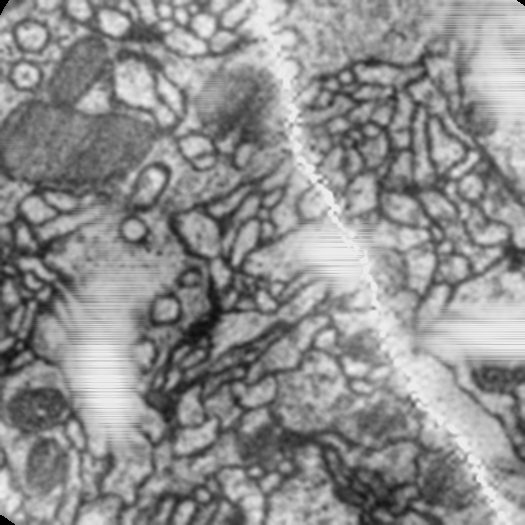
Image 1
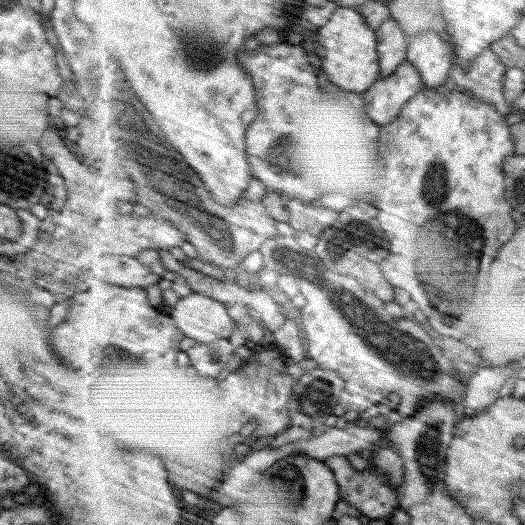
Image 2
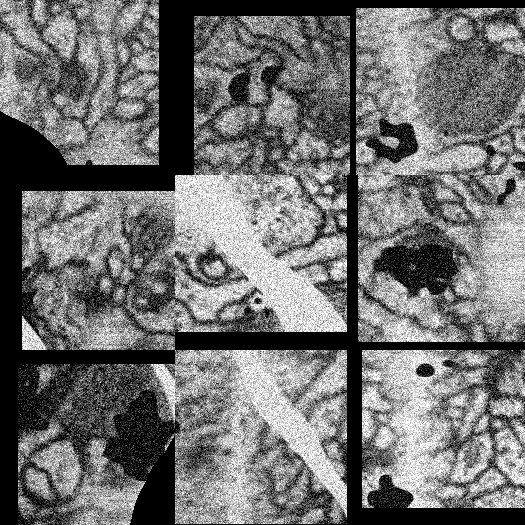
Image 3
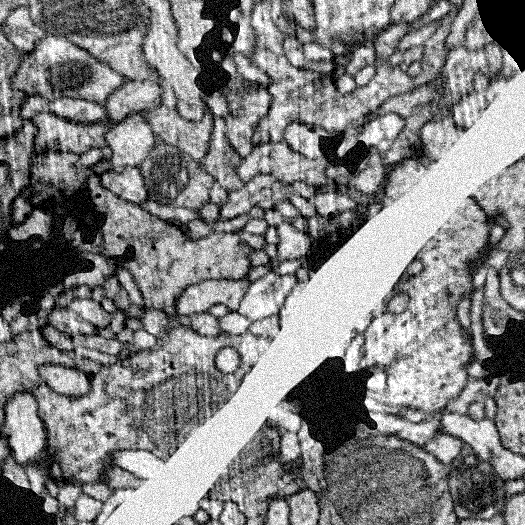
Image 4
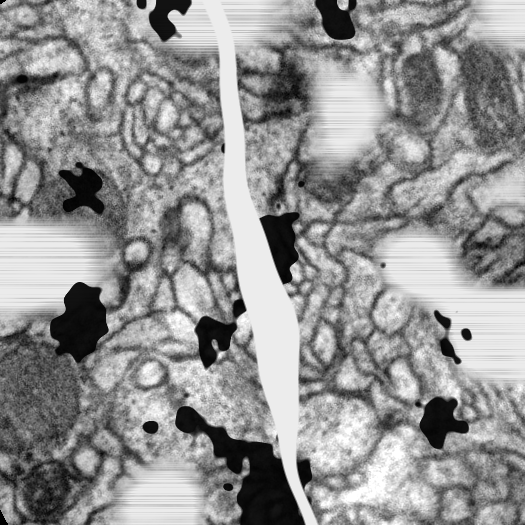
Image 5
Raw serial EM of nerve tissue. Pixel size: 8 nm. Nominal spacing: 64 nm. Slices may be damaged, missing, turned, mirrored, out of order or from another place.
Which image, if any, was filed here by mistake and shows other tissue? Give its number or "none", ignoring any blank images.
2

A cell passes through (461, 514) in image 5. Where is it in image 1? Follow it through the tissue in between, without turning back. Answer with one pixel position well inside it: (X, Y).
(99, 520)

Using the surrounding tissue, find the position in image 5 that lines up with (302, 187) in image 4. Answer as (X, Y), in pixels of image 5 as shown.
(340, 314)

